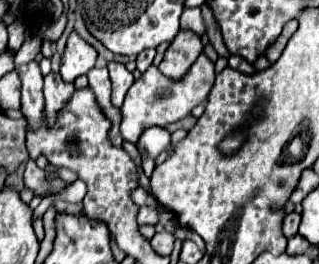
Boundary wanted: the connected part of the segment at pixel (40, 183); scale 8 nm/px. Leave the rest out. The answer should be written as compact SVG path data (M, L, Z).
M28 160L26 162L26 170L24 170L24 182L28 188L32 188L36 194L54 194L58 192L64 182L62 180L46 180L44 170L36 166L36 160Z

